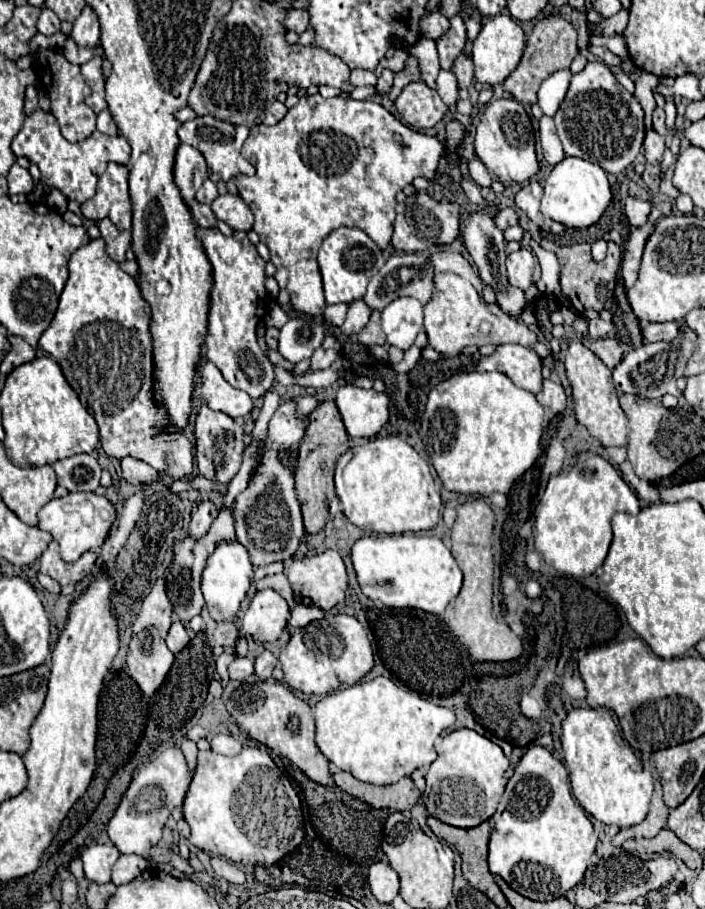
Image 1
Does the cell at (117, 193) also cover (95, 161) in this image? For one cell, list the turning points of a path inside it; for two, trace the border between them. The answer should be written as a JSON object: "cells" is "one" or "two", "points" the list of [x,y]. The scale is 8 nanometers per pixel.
{"cells":"two","points":[[81,203],[85,202],[85,200],[90,200],[96,194],[97,182],[111,162],[129,166]]}

